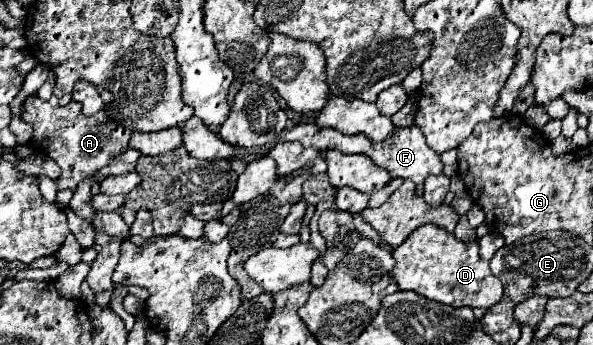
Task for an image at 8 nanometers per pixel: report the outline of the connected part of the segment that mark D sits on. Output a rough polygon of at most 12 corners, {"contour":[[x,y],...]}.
{"contour":[[432,224],[392,252],[400,290],[488,310],[502,282]]}

